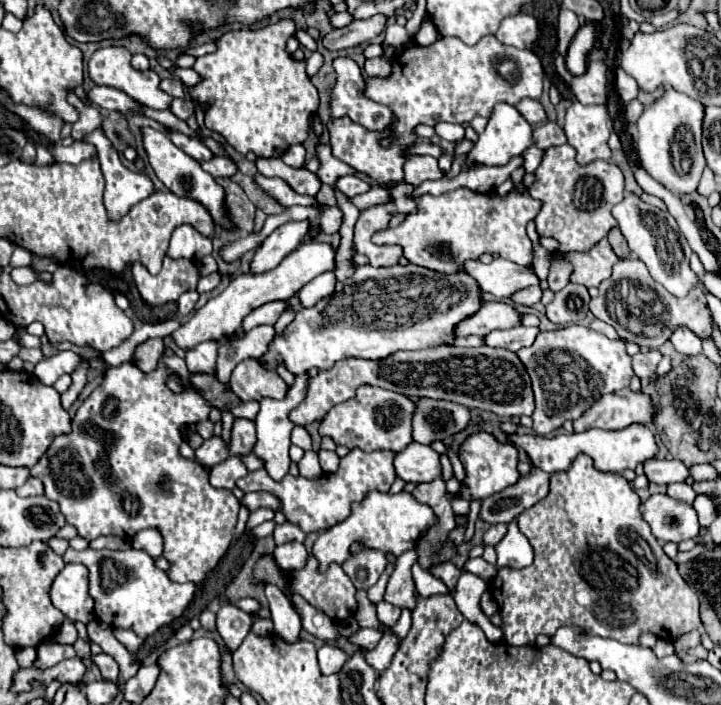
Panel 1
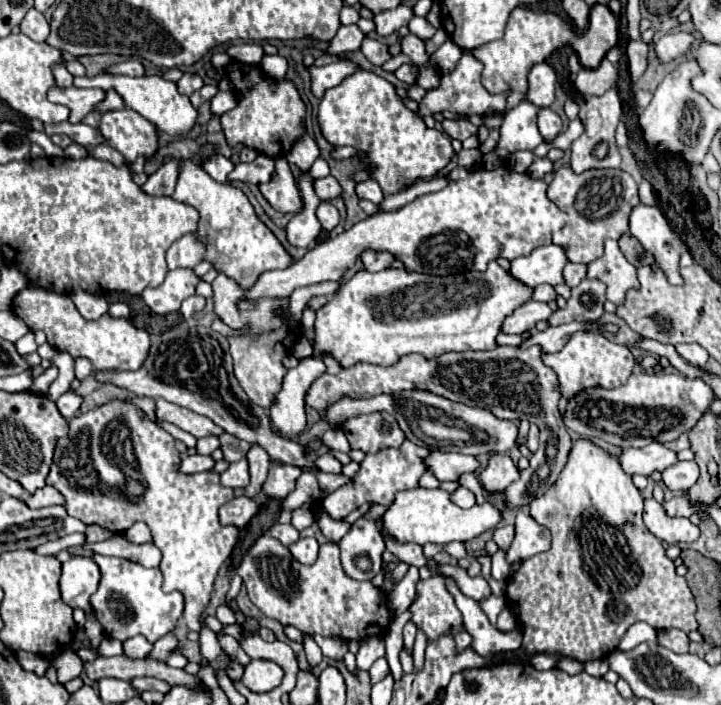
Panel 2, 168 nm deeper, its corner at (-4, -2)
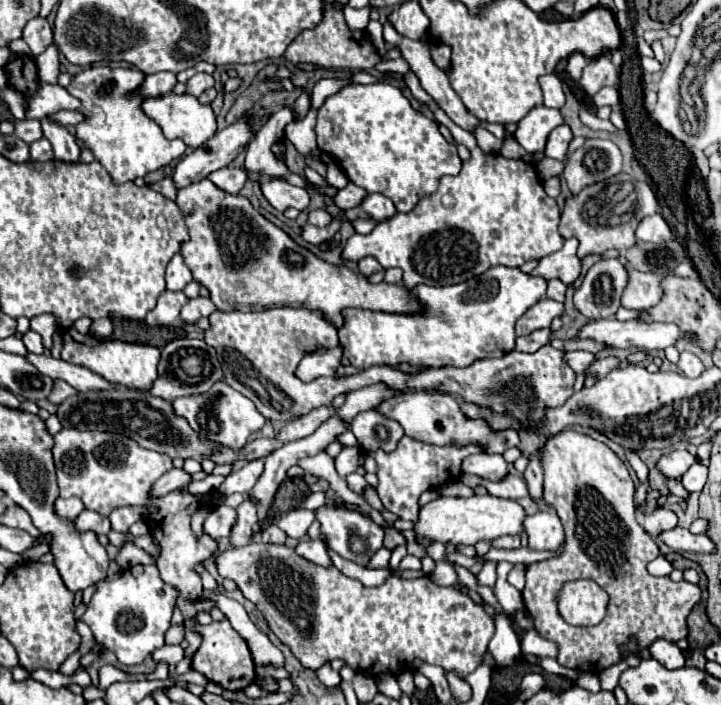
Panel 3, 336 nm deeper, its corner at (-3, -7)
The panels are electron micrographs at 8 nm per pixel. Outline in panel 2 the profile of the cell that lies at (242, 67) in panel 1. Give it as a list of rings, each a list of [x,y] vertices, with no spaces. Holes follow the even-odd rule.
[[[233,61],[227,67],[231,81],[235,83],[235,95],[239,105],[233,111],[221,115],[221,125],[229,145],[243,143],[267,157],[279,159],[289,153],[293,143],[303,133],[303,119],[305,119],[305,105],[291,81],[279,81],[277,85],[267,79],[267,75],[255,67]]]

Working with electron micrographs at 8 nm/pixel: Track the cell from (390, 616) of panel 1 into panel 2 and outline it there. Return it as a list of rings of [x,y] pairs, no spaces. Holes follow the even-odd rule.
[[[409,621],[407,625],[405,625],[405,629],[403,629],[403,647],[405,647],[405,651],[409,653],[409,655],[413,655],[413,643],[415,643],[415,635],[417,635],[417,629],[415,629],[415,625]]]

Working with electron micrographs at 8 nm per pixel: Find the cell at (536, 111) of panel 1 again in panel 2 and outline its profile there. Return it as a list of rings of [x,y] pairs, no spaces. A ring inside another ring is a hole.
[[[541,109],[539,111],[539,131],[541,131],[545,141],[551,143],[559,135],[561,127],[563,127],[563,121],[557,113],[553,113],[551,109]]]

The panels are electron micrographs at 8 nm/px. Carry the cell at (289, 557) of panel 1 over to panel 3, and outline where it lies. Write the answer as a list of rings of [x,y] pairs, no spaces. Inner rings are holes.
[[[304,540],[304,542],[300,542],[300,544],[296,546],[296,552],[298,552],[302,558],[306,558],[306,560],[318,564],[318,566],[330,566],[330,564],[332,564],[322,540]]]

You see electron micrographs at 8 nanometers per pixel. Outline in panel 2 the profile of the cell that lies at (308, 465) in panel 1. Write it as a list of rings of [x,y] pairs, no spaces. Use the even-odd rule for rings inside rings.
[[[321,455],[315,463],[317,463],[317,465],[319,465],[319,469],[321,469],[321,471],[325,471],[325,473],[335,473],[335,475],[341,475],[343,465],[341,465],[341,463],[339,463],[333,455]]]

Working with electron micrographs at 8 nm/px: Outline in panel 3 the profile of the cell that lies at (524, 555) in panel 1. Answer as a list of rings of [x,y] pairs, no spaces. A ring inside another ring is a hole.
[[[540,510],[534,516],[526,516],[522,526],[528,534],[530,550],[558,550],[564,542],[560,518],[550,510]]]

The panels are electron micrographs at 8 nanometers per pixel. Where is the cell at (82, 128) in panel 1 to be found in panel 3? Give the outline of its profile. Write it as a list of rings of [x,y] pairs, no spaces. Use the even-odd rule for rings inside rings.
[[[50,44],[38,58],[36,58],[36,66],[38,66],[38,76],[40,82],[48,82],[48,84],[58,84],[58,76],[60,76],[60,62],[58,62],[58,50],[54,44]]]

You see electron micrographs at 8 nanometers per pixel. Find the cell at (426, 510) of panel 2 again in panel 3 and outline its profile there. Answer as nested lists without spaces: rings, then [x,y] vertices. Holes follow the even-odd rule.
[[[440,496],[420,508],[418,520],[414,524],[414,534],[418,544],[476,544],[480,540],[494,540],[506,534],[520,534],[522,532],[522,518],[524,510],[514,500],[504,500],[496,496],[470,496],[470,498],[450,498]]]

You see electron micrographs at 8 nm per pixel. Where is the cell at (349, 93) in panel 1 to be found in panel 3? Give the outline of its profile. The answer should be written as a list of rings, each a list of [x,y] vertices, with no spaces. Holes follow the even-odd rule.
[[[376,82],[368,86],[352,84],[342,88],[338,94],[328,96],[316,116],[316,138],[318,148],[334,156],[336,164],[344,170],[350,182],[362,186],[370,194],[380,192],[388,196],[398,212],[410,212],[420,198],[438,190],[438,182],[444,174],[458,174],[462,168],[456,146],[442,138],[438,124],[422,112],[416,112],[402,90],[388,82]]]

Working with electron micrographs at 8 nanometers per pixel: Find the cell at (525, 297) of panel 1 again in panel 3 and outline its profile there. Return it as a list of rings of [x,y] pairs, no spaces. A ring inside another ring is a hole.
[[[552,278],[552,280],[548,280],[546,296],[548,296],[548,298],[552,298],[552,300],[556,300],[556,302],[564,302],[564,294],[566,294],[566,290],[568,290],[568,286],[566,286],[566,284],[562,284],[560,280]]]

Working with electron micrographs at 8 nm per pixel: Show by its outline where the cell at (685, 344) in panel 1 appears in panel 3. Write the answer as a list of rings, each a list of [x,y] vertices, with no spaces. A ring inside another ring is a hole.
[[[680,352],[680,360],[678,360],[678,368],[688,376],[688,378],[696,378],[704,372],[704,364],[700,362],[700,358],[692,352]]]

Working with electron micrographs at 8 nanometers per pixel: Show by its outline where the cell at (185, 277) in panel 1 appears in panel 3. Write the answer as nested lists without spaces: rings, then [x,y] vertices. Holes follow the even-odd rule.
[[[164,290],[158,296],[156,306],[146,314],[148,326],[176,326],[180,322],[180,308],[188,302],[184,292]]]

